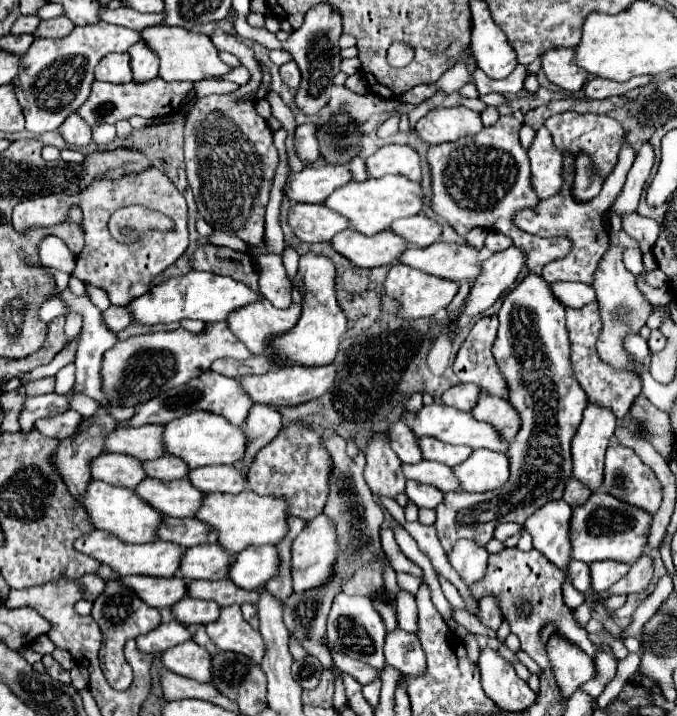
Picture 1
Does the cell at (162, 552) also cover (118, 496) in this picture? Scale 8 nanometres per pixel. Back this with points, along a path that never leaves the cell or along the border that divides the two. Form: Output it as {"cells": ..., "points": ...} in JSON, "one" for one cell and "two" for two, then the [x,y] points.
{"cells":"two","points":[[95,530],[111,533],[111,536],[116,536],[120,541],[123,541],[124,543],[151,543],[156,539]]}

